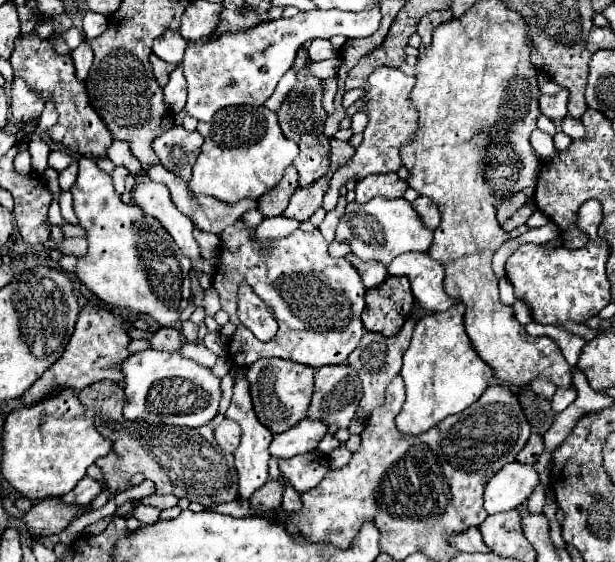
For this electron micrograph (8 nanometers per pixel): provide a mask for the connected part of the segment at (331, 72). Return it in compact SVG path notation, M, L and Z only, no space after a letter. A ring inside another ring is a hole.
M335 56L335 58L325 60L325 62L319 62L319 64L309 62L307 68L309 68L309 74L317 76L319 80L325 80L325 78L329 78L329 76L335 76L337 70L339 70L339 66L341 66L341 58Z

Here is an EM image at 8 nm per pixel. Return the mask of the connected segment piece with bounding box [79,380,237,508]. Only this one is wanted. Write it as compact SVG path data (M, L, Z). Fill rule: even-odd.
M101 380L83 388L79 392L79 400L85 406L97 410L97 430L105 438L113 440L113 454L97 460L97 466L103 470L103 476L111 490L129 490L129 480L139 472L155 484L157 494L173 494L177 498L185 496L187 500L199 502L205 508L237 498L237 472L233 466L233 454L227 454L217 446L211 426L179 428L129 422L121 414L125 394L117 384L109 380Z

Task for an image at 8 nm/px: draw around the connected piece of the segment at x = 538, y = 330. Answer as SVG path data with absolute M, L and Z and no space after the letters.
M537 322L527 324L525 330L527 330L529 336L549 336L549 338L553 338L559 344L559 348L563 350L569 366L577 364L579 354L581 354L583 346L585 346L585 338L581 338L577 334L571 334L563 326L543 326L543 324L537 324Z

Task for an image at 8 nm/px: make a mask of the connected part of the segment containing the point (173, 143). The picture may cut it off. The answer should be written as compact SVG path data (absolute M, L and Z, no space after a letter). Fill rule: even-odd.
M171 128L153 142L153 150L161 164L173 174L191 180L191 168L199 156L203 136L199 132L187 132L185 128Z

